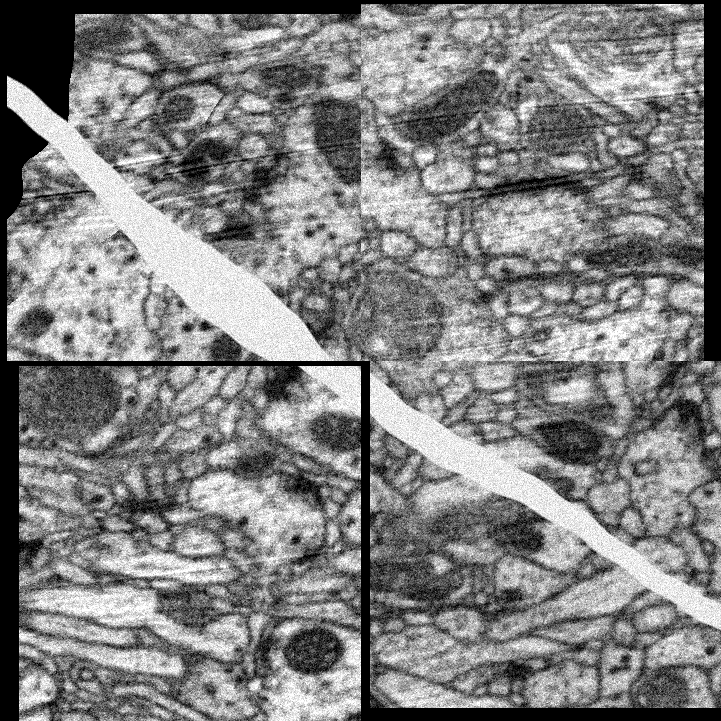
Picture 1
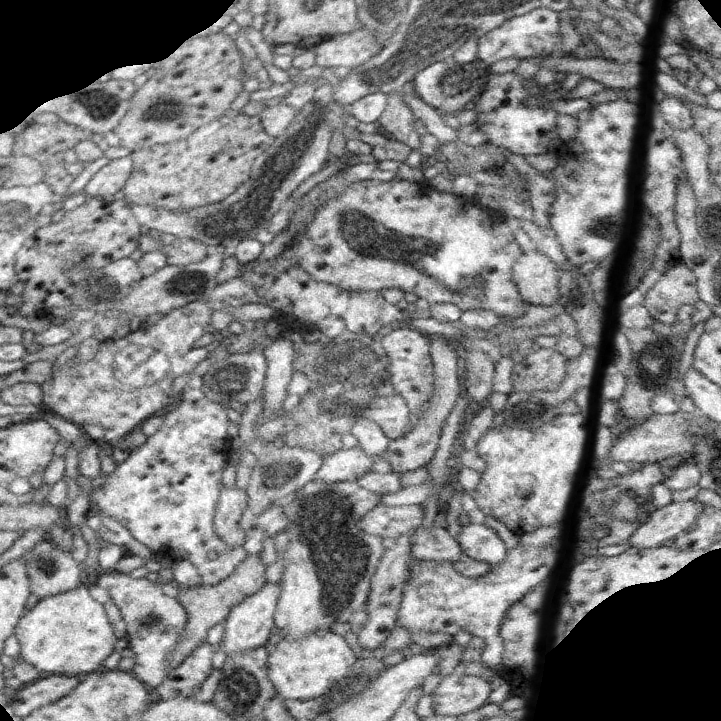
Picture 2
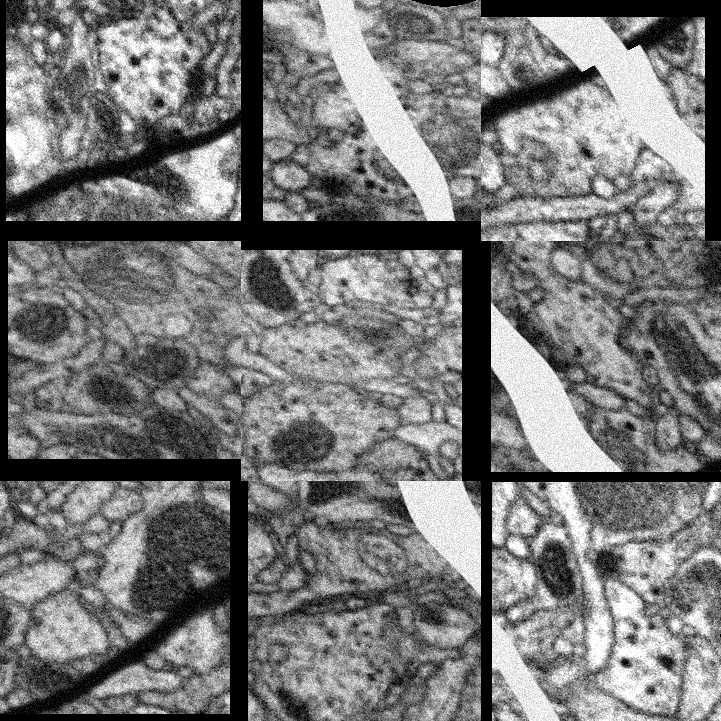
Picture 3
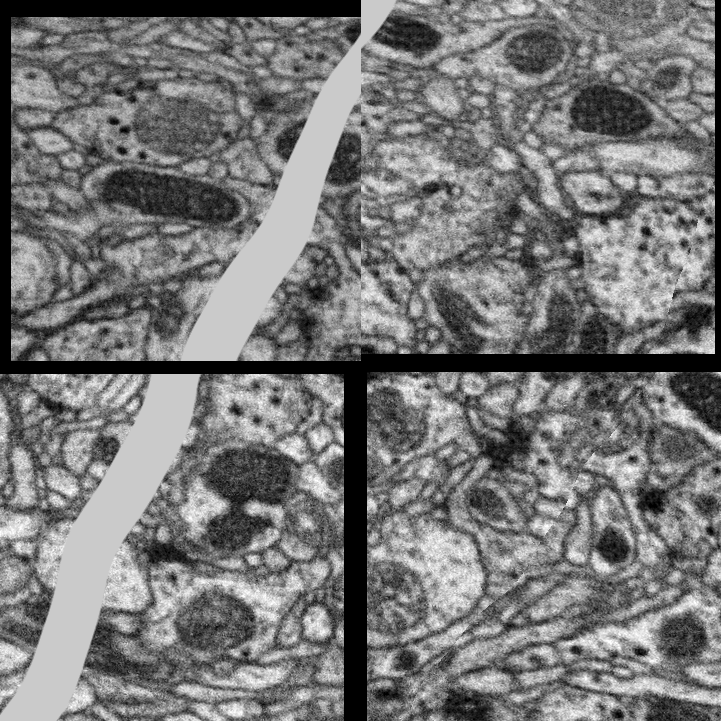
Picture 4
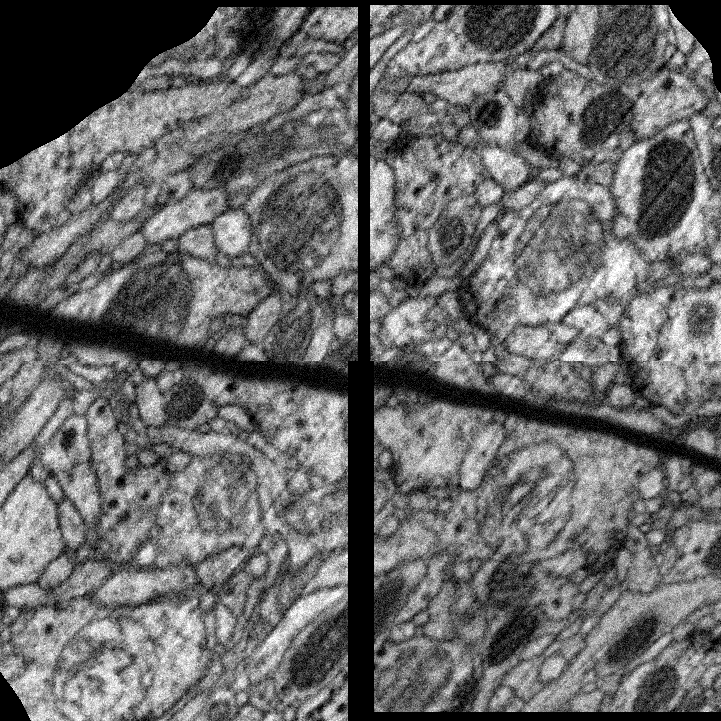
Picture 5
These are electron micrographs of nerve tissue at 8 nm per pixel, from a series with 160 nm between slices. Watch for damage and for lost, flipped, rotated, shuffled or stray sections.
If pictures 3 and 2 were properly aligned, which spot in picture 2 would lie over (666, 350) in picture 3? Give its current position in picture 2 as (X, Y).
(382, 256)

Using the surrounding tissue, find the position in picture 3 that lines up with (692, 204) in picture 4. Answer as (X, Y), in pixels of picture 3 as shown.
(188, 1)

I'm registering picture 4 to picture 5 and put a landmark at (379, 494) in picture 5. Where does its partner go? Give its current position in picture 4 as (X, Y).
(280, 307)

